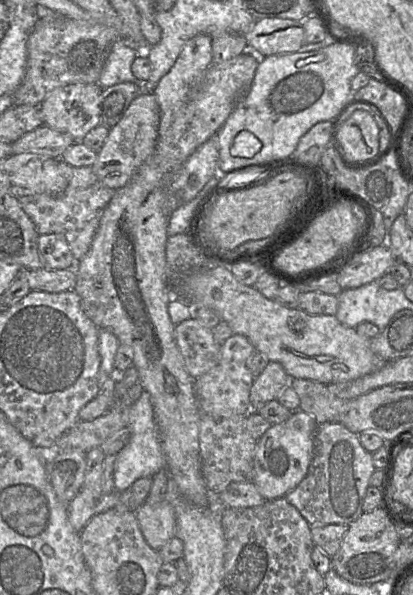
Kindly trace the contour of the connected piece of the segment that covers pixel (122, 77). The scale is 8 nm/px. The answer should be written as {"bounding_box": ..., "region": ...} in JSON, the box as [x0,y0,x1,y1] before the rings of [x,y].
{"bounding_box":[98,40,139,89],"region":[[[123,40],[114,42],[100,74],[98,84],[102,89],[124,82],[136,82],[131,66],[139,55],[137,46],[126,45]]]}

